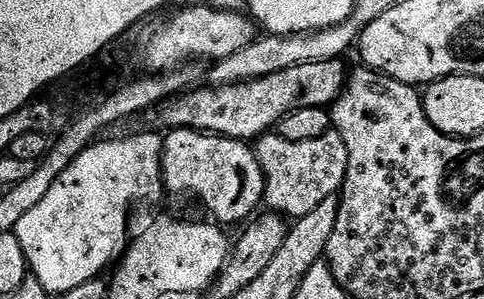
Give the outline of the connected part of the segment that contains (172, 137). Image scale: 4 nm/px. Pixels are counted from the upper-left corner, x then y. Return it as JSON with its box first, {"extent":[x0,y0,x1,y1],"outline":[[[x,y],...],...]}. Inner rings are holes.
{"extent":[161,128,264,225],"outline":[[[176,128],[163,136],[161,167],[163,187],[168,193],[188,192],[196,196],[211,215],[208,217],[220,225],[242,225],[250,221],[264,203],[263,171],[250,143],[228,136],[194,132],[192,128]]]}

